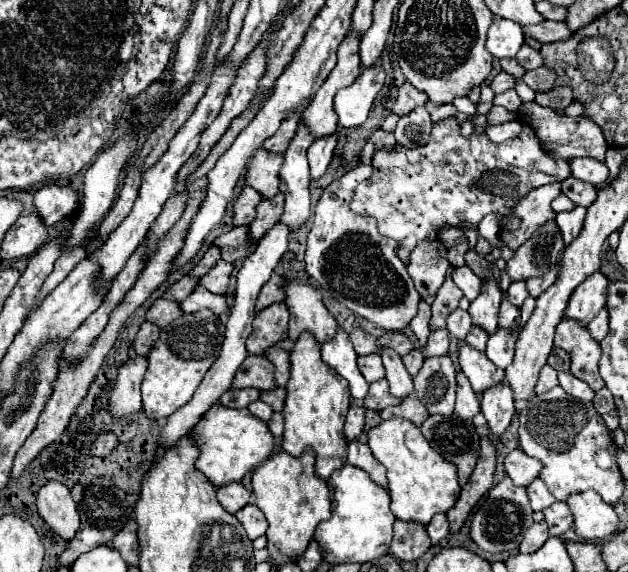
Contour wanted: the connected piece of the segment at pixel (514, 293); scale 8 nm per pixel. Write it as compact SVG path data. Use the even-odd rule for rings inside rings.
M512 282L510 284L510 288L508 288L508 292L506 292L506 298L508 298L508 302L512 302L514 306L522 306L522 302L528 298L528 290L526 290L526 284L524 282Z

